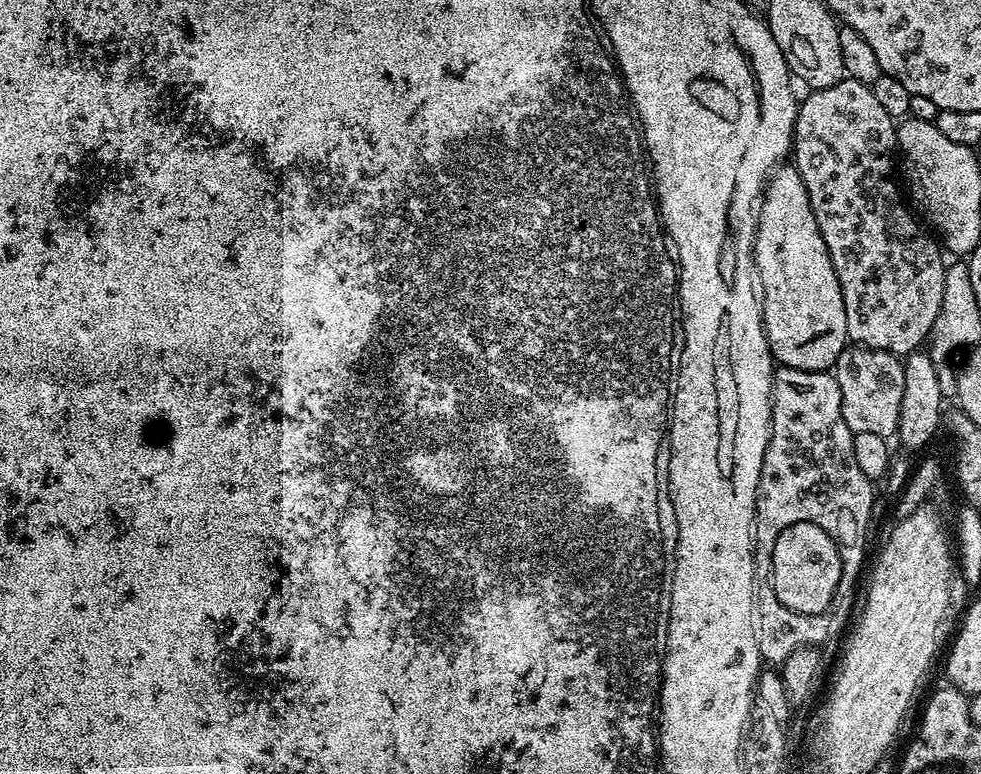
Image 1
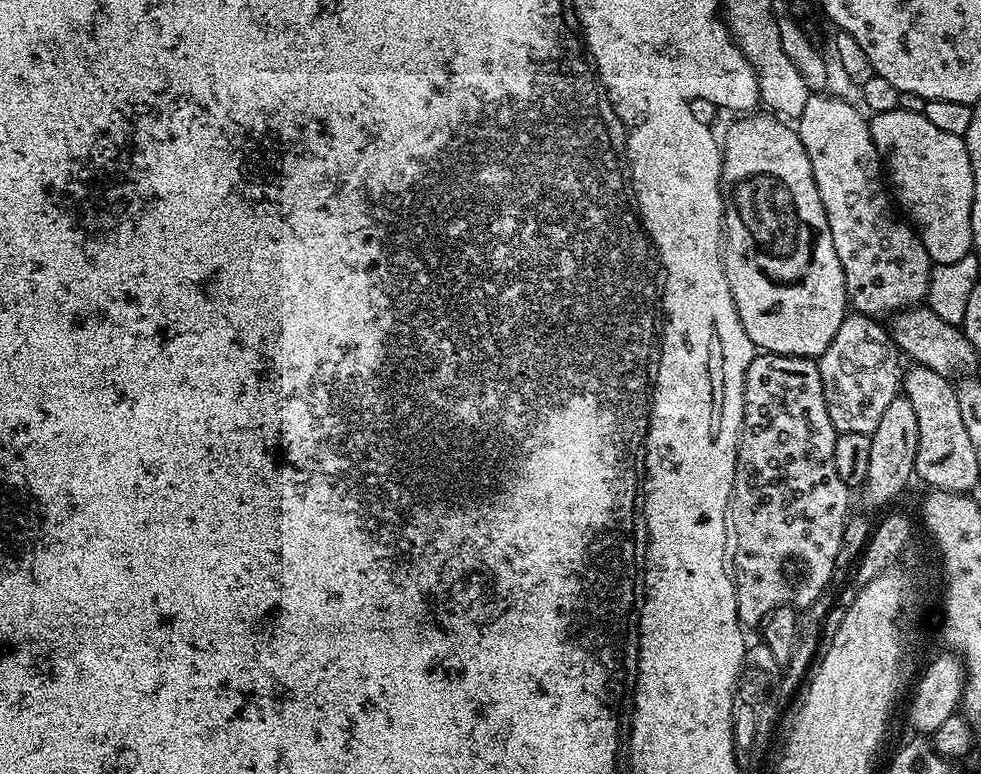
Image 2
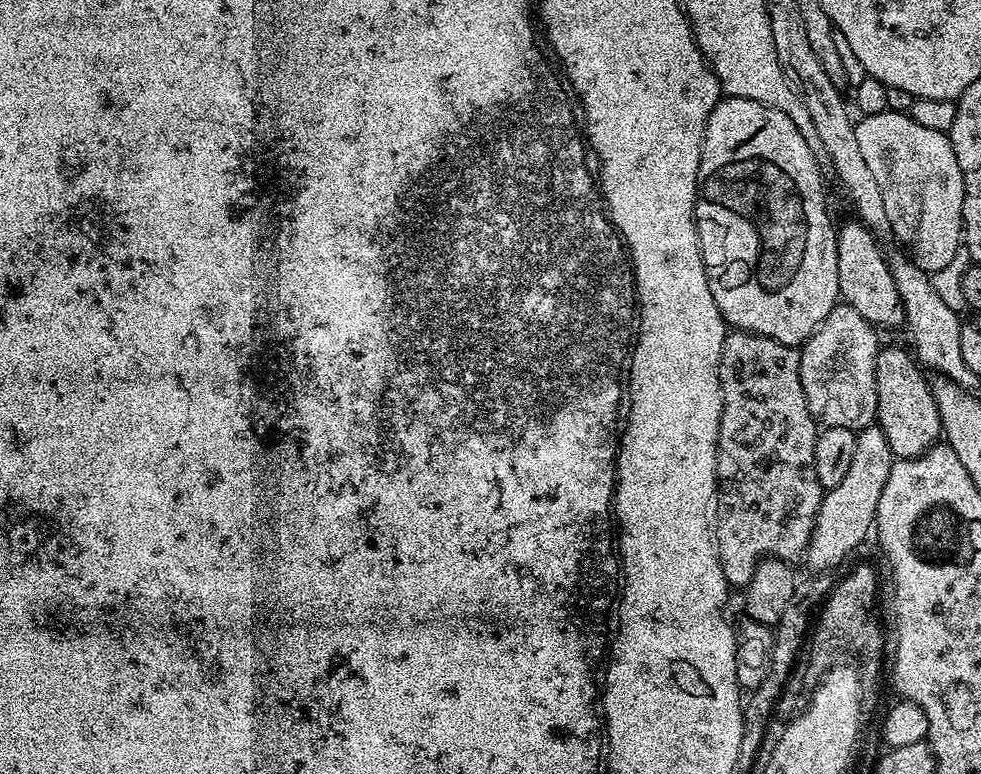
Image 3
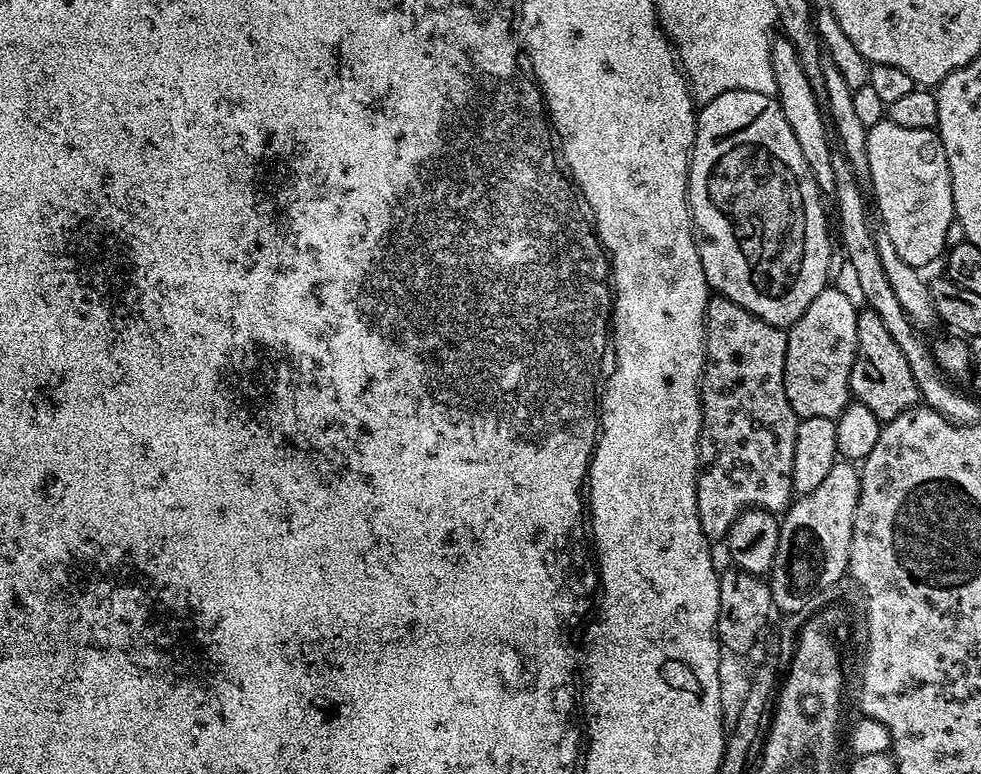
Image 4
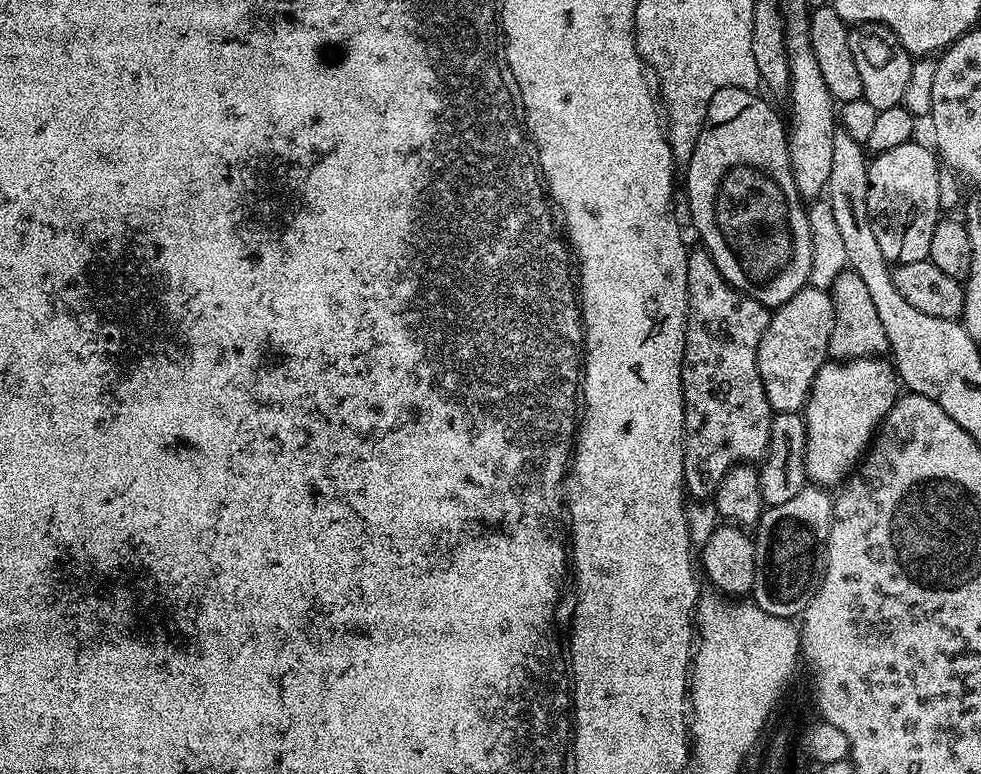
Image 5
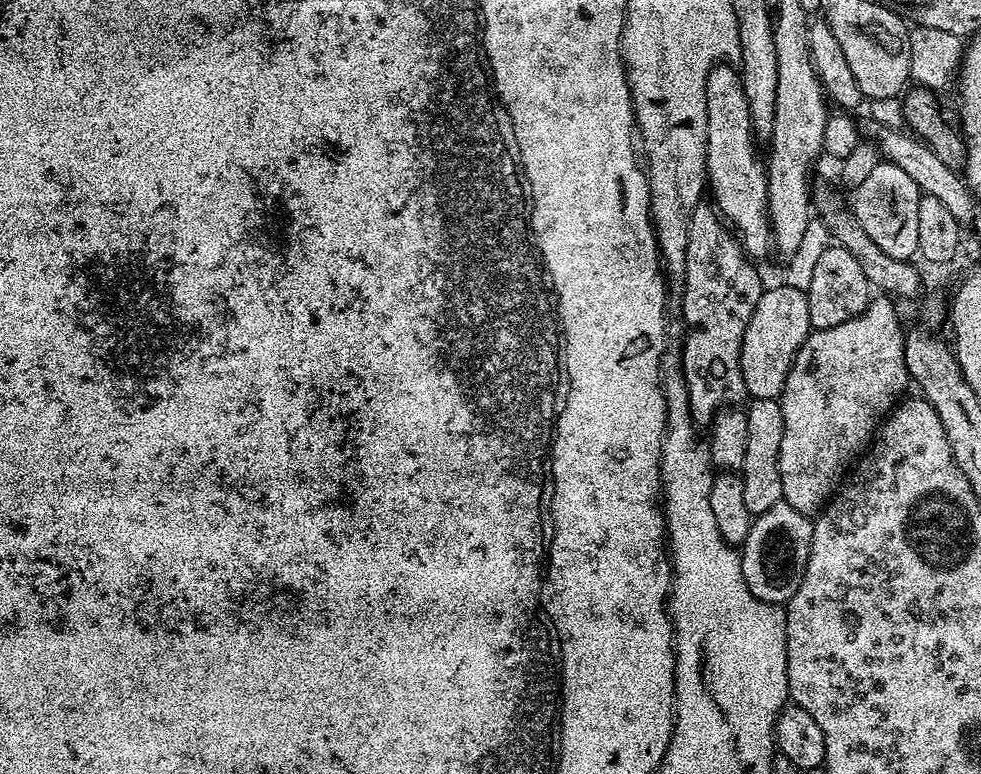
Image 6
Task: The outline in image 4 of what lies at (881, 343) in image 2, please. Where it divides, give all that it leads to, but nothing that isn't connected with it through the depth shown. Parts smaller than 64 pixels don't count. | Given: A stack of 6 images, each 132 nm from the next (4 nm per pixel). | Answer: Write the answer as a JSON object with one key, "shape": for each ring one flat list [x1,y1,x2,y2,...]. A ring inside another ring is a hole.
{"shape":[[829,286,806,306,806,314,788,329,786,362,784,363,784,393,800,418,830,418,836,420,850,403,848,379,858,347,858,308,840,288]]}

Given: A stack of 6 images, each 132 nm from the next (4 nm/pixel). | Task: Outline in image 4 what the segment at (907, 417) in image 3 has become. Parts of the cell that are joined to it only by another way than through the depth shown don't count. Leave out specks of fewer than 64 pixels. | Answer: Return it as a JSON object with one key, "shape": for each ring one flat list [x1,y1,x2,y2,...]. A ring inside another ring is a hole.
{"shape":[[864,310,856,317,858,322,858,347,852,373,848,379,851,395,874,413,882,422,898,418,907,408,917,407,921,399,920,390,911,376,906,357,894,342,885,323,877,313]]}

